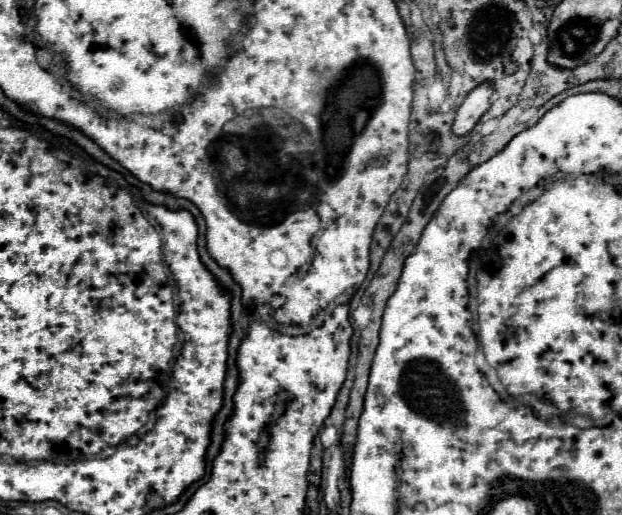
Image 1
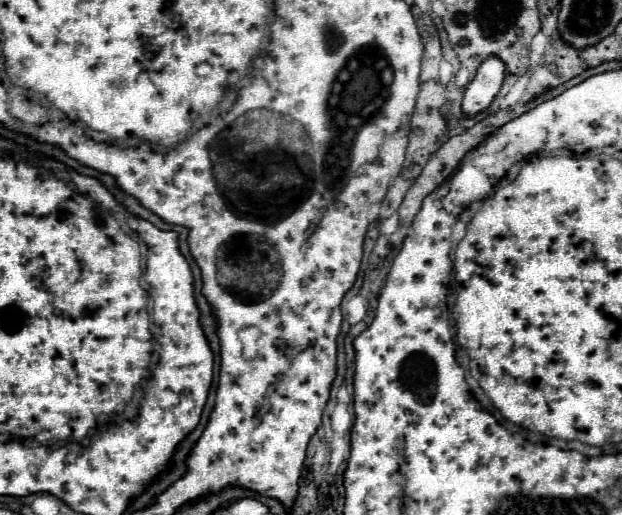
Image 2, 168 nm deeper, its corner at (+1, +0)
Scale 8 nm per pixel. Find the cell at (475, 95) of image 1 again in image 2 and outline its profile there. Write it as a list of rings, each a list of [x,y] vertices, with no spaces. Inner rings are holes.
[[[492,56],[480,64],[476,78],[468,84],[462,100],[464,116],[476,116],[486,110],[496,98],[502,82],[504,82],[504,64],[500,58]]]

